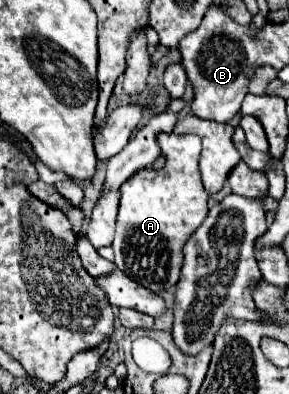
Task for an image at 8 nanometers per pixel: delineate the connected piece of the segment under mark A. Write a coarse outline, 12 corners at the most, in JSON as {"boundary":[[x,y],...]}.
{"boundary":[[199,136],[121,186],[115,264],[161,294],[207,216]]}

